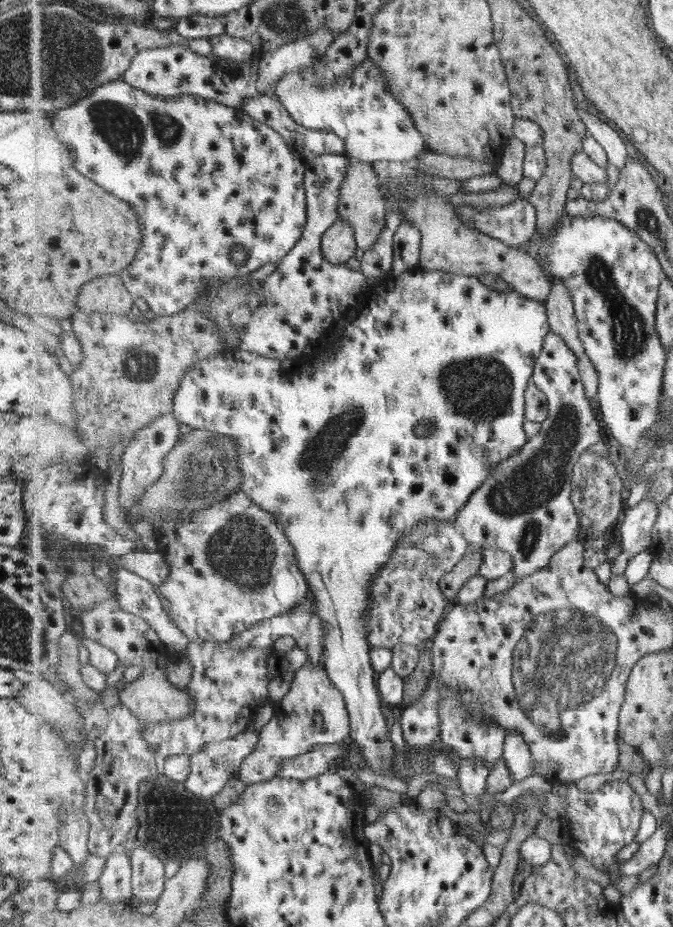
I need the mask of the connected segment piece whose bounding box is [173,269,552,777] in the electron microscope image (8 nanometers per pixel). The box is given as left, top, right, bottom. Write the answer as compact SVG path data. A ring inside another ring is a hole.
M416 269L414 271L408 271L406 274L391 274L389 278L381 280L379 283L375 283L373 286L370 286L369 289L366 290L366 295L363 297L363 301L361 302L359 309L356 311L356 314L351 316L344 324L343 328L335 334L336 337L334 337L334 341L337 342L339 349L337 349L337 351L333 351L329 357L319 359L319 361L315 363L315 366L312 367L312 370L307 370L306 372L303 368L295 368L293 384L291 384L291 382L275 382L275 359L238 349L231 351L230 354L215 356L215 358L207 358L207 360L201 360L199 364L195 364L189 372L185 372L185 376L183 376L181 384L179 384L179 390L177 391L177 394L175 394L173 410L176 419L180 423L186 424L194 430L208 429L211 430L211 432L217 432L218 434L237 438L237 446L240 447L239 468L243 470L243 486L241 487L241 491L247 493L247 496L251 498L251 501L254 501L261 509L269 511L270 514L276 518L276 521L281 524L282 530L286 533L286 536L289 538L291 543L294 544L299 567L304 573L303 575L306 576L307 583L310 584L310 593L315 595L315 609L317 609L317 613L323 617L324 624L326 624L326 632L328 633L328 636L323 643L326 656L325 670L328 672L328 678L330 678L333 681L333 684L343 693L347 710L350 714L350 724L352 726L351 737L356 742L361 755L366 759L369 768L371 768L375 773L382 773L383 775L392 774L393 777L397 777L397 770L395 770L395 754L397 754L397 751L395 744L393 744L393 740L391 740L389 728L387 728L385 712L381 710L381 708L383 708L383 699L381 693L379 693L379 687L377 684L378 674L372 665L372 647L369 640L369 629L366 628L367 617L371 615L371 607L375 606L375 575L379 575L378 572L382 571L382 567L385 564L389 564L390 557L393 556L394 553L394 548L397 547L395 544L399 542L399 539L402 539L403 536L407 536L410 531L413 530L419 522L421 522L421 520L425 521L427 519L434 518L439 521L447 521L451 516L455 516L456 519L458 512L461 511L463 506L465 506L469 501L469 496L473 496L473 494L478 491L477 488L481 486L481 483L484 483L488 478L491 478L491 471L495 470L495 465L503 462L505 459L509 459L509 457L515 455L517 451L523 450L523 445L526 445L529 442L530 437L527 436L526 429L524 428L524 423L526 421L526 392L528 384L533 378L535 372L535 363L543 350L546 336L550 334L551 330L552 328L550 327L550 320L548 318L548 307L541 301L531 300L530 297L523 296L523 294L516 292L515 290L506 294L496 292L495 290L491 290L491 288L487 288L487 286L483 286L477 277L465 276L465 274L447 272L445 270ZM423 420L431 420L431 422L433 422L433 430L431 430L427 436L421 436L415 433L415 428L417 428L419 424L423 424Z

